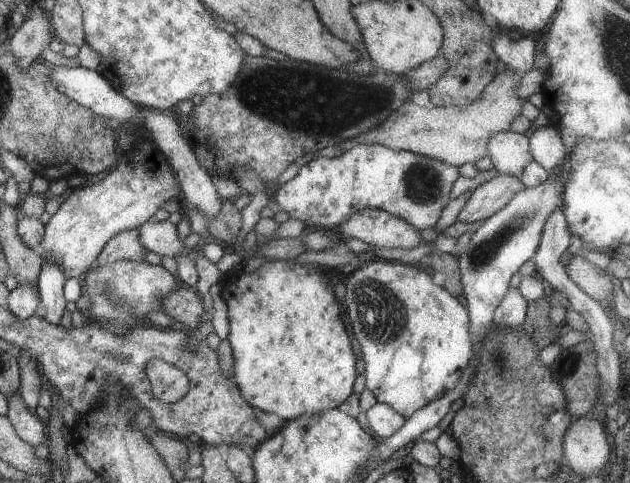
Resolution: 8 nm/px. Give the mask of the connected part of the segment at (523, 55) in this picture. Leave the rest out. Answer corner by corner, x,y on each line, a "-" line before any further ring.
494,26
496,31
494,39
495,53
505,66
517,73
524,75
534,67
536,58
535,41
531,37
522,37
519,41
513,41
503,31

